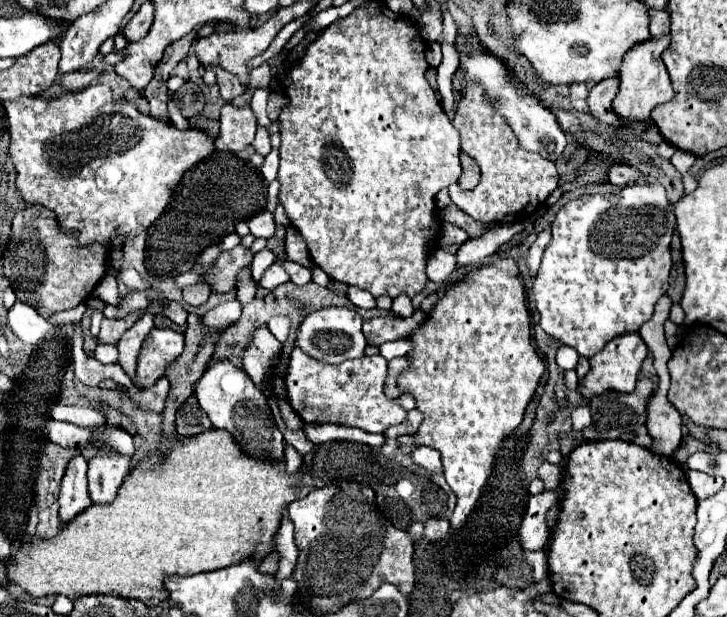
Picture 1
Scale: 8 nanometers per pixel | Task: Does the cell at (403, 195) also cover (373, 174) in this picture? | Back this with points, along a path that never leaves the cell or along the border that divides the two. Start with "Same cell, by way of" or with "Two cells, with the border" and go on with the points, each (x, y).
Same cell, by way of (390, 179)

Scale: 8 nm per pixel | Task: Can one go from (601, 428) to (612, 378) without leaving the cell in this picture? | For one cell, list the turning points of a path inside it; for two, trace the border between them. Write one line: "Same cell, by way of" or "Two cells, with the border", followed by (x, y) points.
Two cells, with the border (588, 403), (590, 399), (603, 395), (605, 392), (631, 393), (634, 391), (637, 380), (641, 375)

